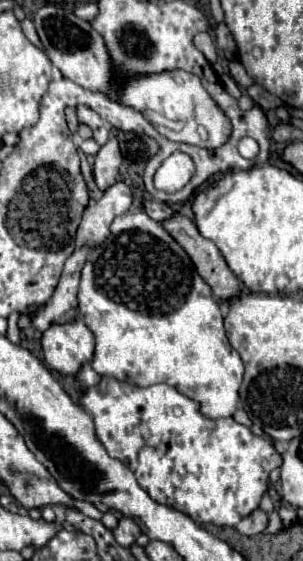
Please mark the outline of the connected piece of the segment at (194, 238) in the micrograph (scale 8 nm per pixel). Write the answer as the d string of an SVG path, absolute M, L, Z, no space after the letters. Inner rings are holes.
M175 212L171 218L163 220L163 228L183 246L183 250L193 260L201 278L211 286L217 298L233 298L239 292L239 280L229 270L219 248L201 236L199 228L185 214Z

